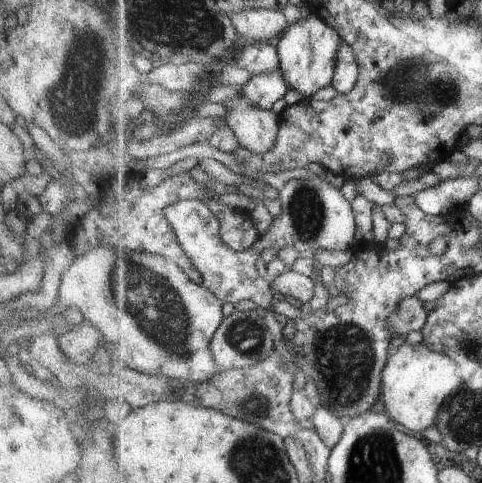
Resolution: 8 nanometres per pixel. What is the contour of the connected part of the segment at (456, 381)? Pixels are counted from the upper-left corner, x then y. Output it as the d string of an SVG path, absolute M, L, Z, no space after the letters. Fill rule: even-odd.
M424 341L419 344L404 342L395 354L389 356L382 372L379 407L388 413L393 422L407 430L423 432L437 424L443 402L463 386L457 370L458 366L453 359L429 348Z

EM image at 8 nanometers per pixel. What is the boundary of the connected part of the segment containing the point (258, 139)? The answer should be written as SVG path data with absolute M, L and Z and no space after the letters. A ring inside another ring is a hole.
M244 93L225 103L226 119L235 131L239 144L254 153L271 152L280 135L280 115L255 106L245 98Z

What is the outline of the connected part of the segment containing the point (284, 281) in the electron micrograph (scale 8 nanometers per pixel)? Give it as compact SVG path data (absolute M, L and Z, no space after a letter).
M289 270L277 278L270 278L270 289L292 299L294 303L311 302L315 296L315 280L295 270Z

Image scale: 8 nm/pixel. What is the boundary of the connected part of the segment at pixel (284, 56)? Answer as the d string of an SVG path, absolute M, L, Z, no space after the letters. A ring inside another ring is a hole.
M311 13L305 20L295 22L280 36L276 44L281 72L293 90L311 98L316 91L332 84L337 58L343 48L342 36L324 18Z

